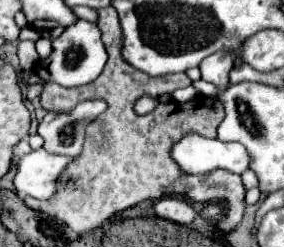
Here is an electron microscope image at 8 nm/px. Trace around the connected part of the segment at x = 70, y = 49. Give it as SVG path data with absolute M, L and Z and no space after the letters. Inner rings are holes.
M77 19L71 27L67 27L61 33L61 37L53 41L53 53L39 60L39 76L45 82L59 83L63 87L79 87L97 79L99 73L103 71L105 61L107 61L107 53L97 23ZM40 65L47 65L47 69Z

